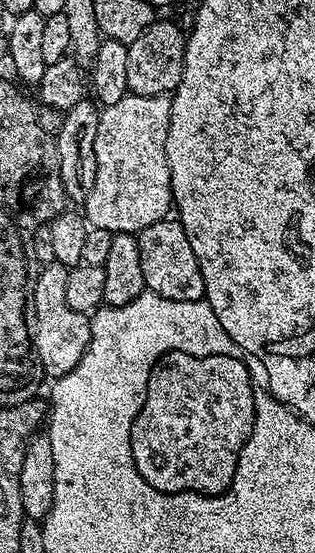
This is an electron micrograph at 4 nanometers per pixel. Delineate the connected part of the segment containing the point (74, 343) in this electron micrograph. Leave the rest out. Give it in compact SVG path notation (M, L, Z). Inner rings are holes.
M58 263L44 265L38 270L33 291L33 340L35 354L39 356L39 366L48 378L64 377L85 355L91 341L91 323L86 313L73 311L65 303L65 283L68 266Z

